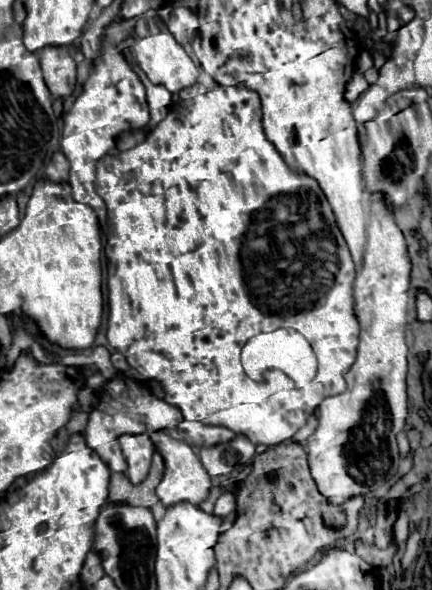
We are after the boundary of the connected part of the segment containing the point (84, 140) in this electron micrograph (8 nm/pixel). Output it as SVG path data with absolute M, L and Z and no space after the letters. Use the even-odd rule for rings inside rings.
M107 51L93 61L93 71L83 85L83 93L65 115L61 151L71 163L69 183L73 187L73 199L89 205L97 217L102 232L107 232L107 209L103 199L95 191L95 163L115 147L115 135L127 129L145 127L149 123L149 107L145 97L145 85L131 69L123 53Z

